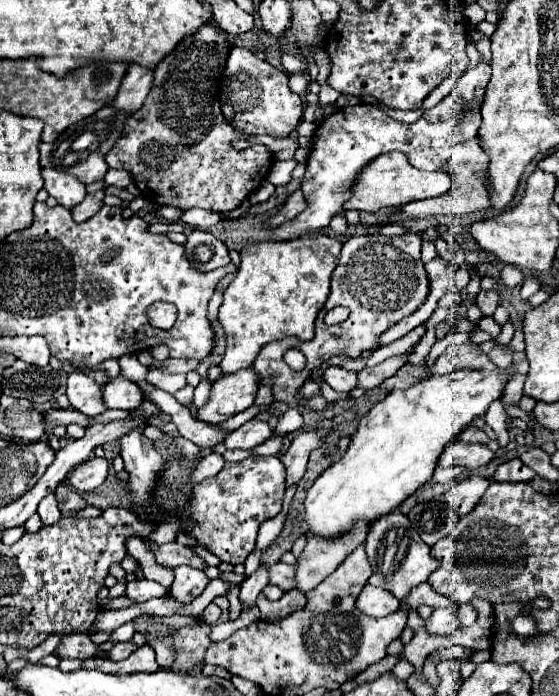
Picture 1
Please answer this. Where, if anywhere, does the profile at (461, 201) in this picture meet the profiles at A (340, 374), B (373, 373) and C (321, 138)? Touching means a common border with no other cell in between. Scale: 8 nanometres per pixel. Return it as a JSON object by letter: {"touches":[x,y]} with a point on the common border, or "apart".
{"A":"apart","B":"apart","C":{"touches":[457,144]}}

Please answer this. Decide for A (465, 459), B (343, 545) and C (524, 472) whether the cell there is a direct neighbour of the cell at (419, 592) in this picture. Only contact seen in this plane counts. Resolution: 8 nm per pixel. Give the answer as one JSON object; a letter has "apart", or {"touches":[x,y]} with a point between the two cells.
{"A":"apart","B":"apart","C":"apart"}

